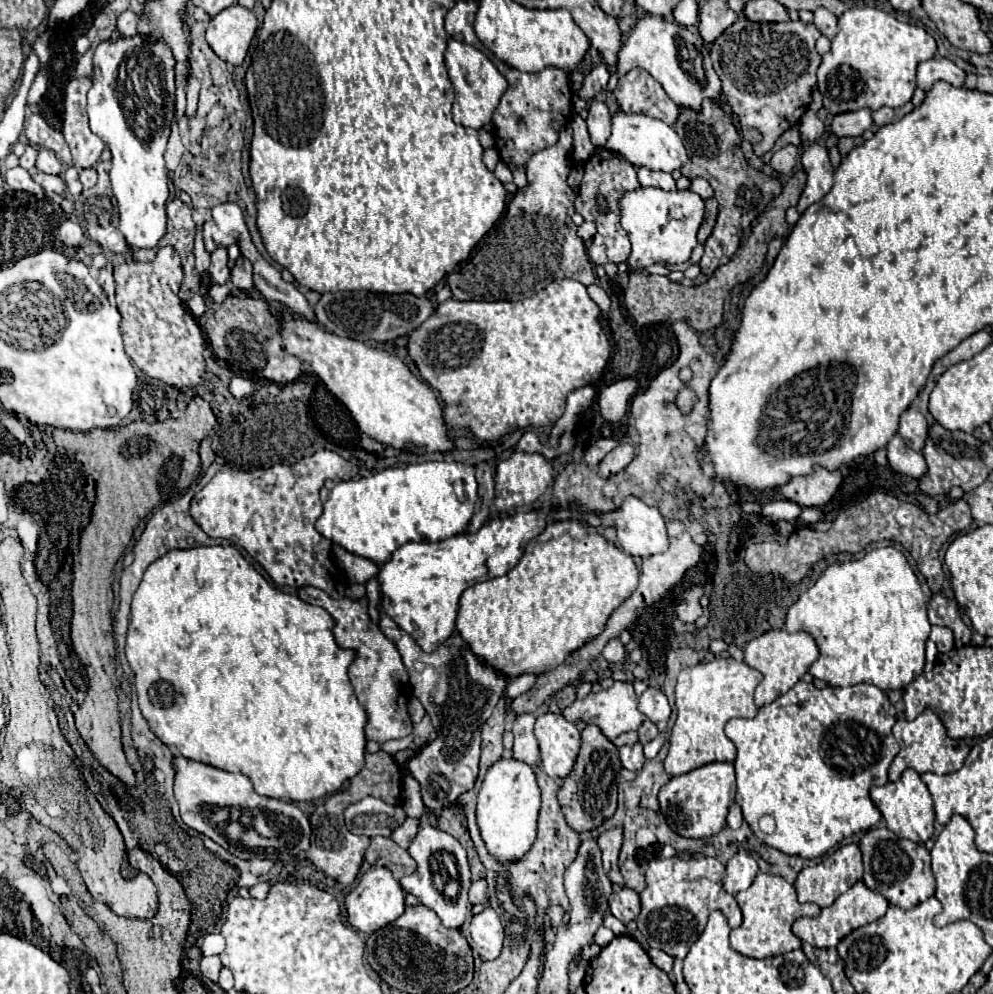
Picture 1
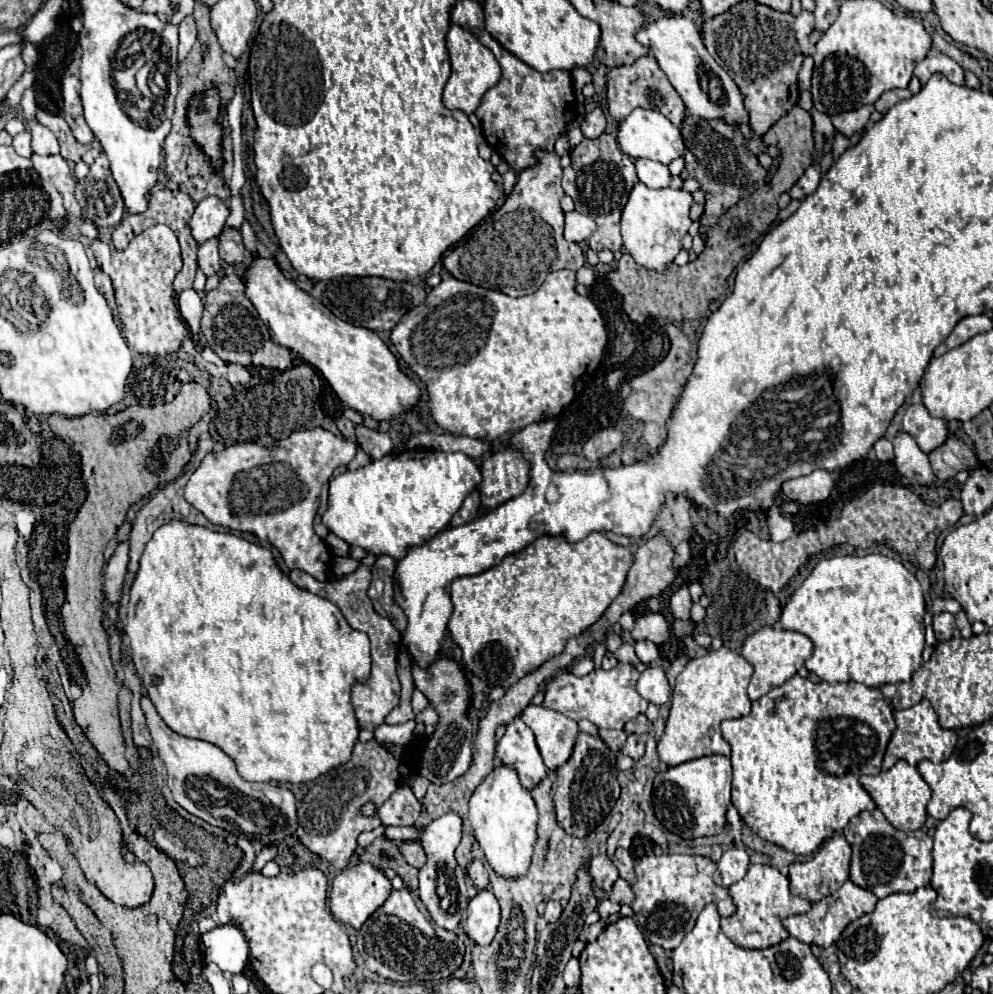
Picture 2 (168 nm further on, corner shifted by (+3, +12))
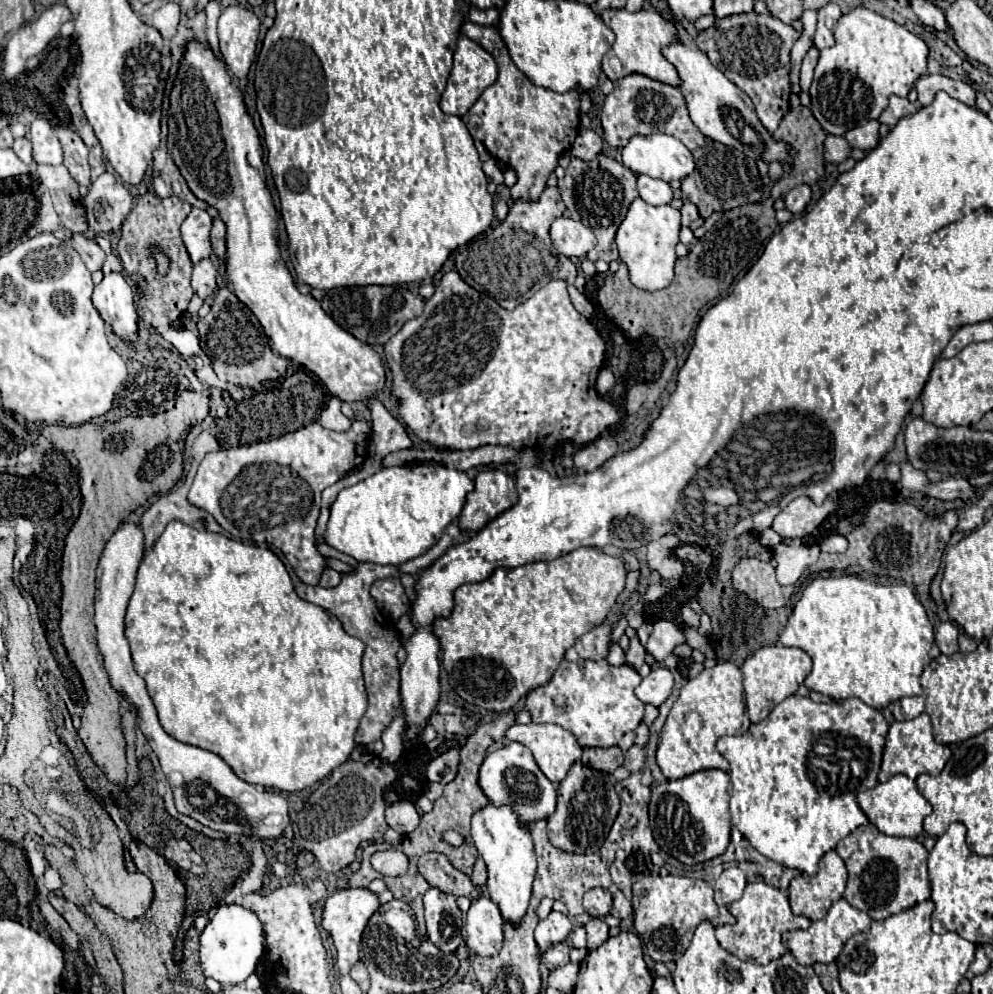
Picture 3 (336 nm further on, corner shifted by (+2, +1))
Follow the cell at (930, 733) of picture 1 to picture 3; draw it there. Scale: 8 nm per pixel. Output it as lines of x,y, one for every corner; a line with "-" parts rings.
921,713
919,717
915,717
911,721
895,721
887,733
879,781
883,783
897,773
907,775
909,779
917,779
917,775
921,775
921,773
939,775
949,757
951,757
951,749
947,745
941,745
935,741
933,731
931,731
931,719
927,713

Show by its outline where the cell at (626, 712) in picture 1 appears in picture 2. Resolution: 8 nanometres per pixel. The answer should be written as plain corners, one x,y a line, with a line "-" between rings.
618,662
612,670
592,670
586,676
574,676
570,670
560,670
556,676
552,676
546,682
544,688
544,704
550,710
556,710
572,720
590,720
598,728
614,728
620,730
628,720
636,718
638,714
644,714
648,708
648,702
636,692
636,680
640,672
632,664

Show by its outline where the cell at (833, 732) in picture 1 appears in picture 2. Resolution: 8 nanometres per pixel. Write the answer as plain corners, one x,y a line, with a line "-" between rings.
798,674
792,676
788,682
784,682
778,688
772,688
766,696
762,696
760,700
752,702
752,712
748,716
736,718
736,720
724,720
722,722
722,736
724,740
730,744
732,748
732,770
734,770
734,780
732,780
732,804
738,810
738,814
742,816
742,820
750,826
752,832
756,832
762,840
772,842
788,852
794,854
802,854
808,856
812,854
826,838
830,838
834,832
840,832
850,818
854,818
856,814
860,814
862,810
874,810
876,804
870,798
870,794
862,788
862,784
858,782
858,778
862,774
878,774
880,772
880,764
882,764
882,756
886,752
888,740
896,728
894,716
892,716
892,706
884,700
880,688
868,688
864,684
858,682
844,682
844,684
828,684
828,682
820,682
820,684
812,684
806,678
800,678

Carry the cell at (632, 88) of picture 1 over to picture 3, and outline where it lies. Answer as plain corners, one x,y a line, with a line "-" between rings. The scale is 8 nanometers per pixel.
633,73
613,83
613,91
605,97
605,105
601,111
603,137
611,147
625,147
633,135
651,135
651,133
667,133
683,141
687,149
701,147
707,137
693,125
689,119
685,99
677,87
649,79
645,75

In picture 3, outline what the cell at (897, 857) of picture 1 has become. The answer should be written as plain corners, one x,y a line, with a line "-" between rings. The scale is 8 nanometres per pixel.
873,823
857,827
851,835
837,843
837,853
847,865
849,881
843,893
853,907
865,911
871,919
885,919
903,909
909,909
931,895
927,877
929,851
917,839
887,837

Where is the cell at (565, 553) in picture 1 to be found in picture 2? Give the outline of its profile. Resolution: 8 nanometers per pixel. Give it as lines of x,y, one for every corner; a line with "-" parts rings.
592,532
576,544
570,544
564,538
542,536
482,574
456,578
452,582
454,612
448,630
462,650
462,666
466,668
466,674
486,682
490,688
514,686
520,678
560,654
568,638
578,636
604,614
610,602
620,594
630,566
632,554
628,548
610,542
600,532

